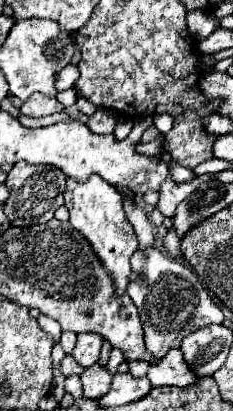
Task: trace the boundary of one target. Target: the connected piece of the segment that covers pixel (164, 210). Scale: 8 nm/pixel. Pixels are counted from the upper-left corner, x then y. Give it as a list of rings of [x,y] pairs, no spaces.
[[[200,175],[200,179],[196,181],[188,181],[188,183],[174,183],[174,181],[164,181],[164,185],[160,185],[160,201],[158,201],[158,209],[164,217],[172,217],[176,211],[176,205],[180,201],[184,201],[196,187],[194,183],[202,183],[202,181],[210,181],[212,175]]]

